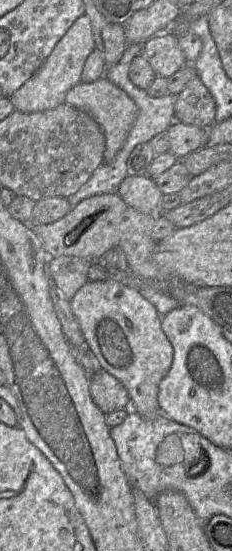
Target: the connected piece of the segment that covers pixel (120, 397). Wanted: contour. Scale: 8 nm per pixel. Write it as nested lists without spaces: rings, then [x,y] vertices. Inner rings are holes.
[[[103,369],[90,376],[90,394],[105,415],[130,408],[131,400],[127,389],[117,378]]]

